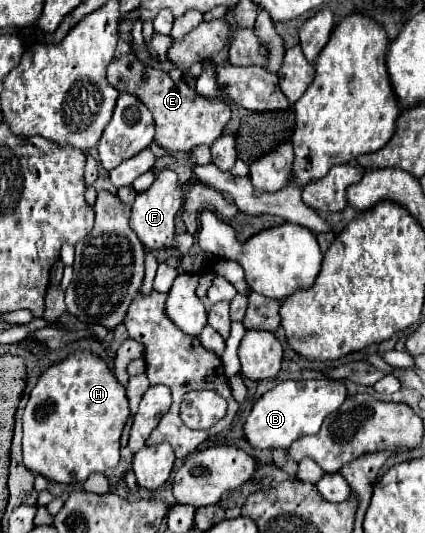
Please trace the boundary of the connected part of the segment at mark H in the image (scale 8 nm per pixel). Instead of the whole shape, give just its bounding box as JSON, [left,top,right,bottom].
[23,351,129,483]

